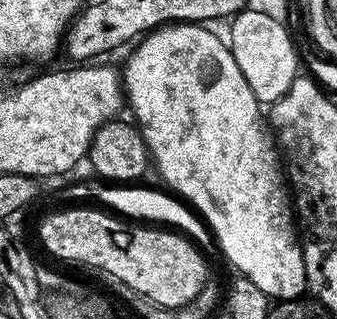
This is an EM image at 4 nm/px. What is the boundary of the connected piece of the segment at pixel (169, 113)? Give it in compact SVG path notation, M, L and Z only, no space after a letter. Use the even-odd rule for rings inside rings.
M169 22L159 28L153 28L151 32L147 33L131 49L133 52L129 54L124 68L122 67L122 87L127 107L129 109L132 107L132 112L136 115L134 123L146 142L154 168L160 171L161 178L169 184L167 187L177 197L183 198L193 209L196 207L204 215L204 220L212 227L212 232L216 235L216 240L220 243L225 258L237 268L235 271L250 282L254 282L254 286L258 286L258 290L265 292L273 301L301 299L308 287L306 270L304 269L304 250L298 243L298 228L294 223L294 204L290 199L290 188L286 183L286 172L282 167L281 153L266 127L265 113L264 116L260 113L262 111L260 101L256 99L254 90L250 90L242 70L238 70L238 62L234 58L231 47L225 41L223 44L208 28L211 27L200 22Z

